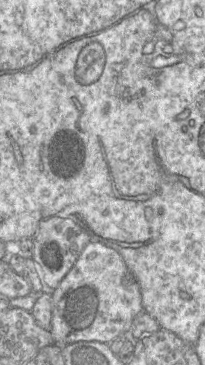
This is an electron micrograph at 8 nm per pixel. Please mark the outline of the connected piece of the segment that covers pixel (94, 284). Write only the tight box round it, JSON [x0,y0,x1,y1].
[50,241,144,347]

